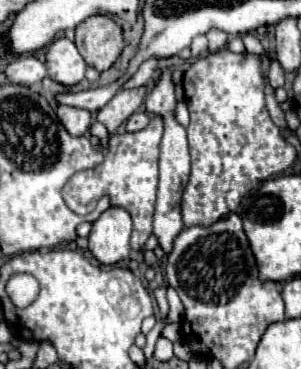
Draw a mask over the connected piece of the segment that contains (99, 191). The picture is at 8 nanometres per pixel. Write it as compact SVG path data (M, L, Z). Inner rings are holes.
M152 117L146 129L134 133L114 133L110 135L108 151L104 161L94 169L86 169L84 173L74 173L68 183L64 185L62 197L66 205L78 213L90 213L102 195L108 195L112 205L124 207L134 221L132 231L132 249L140 251L146 239L152 233L152 213L154 213L154 199L158 189L158 155L160 155L160 139L162 139L162 119Z

